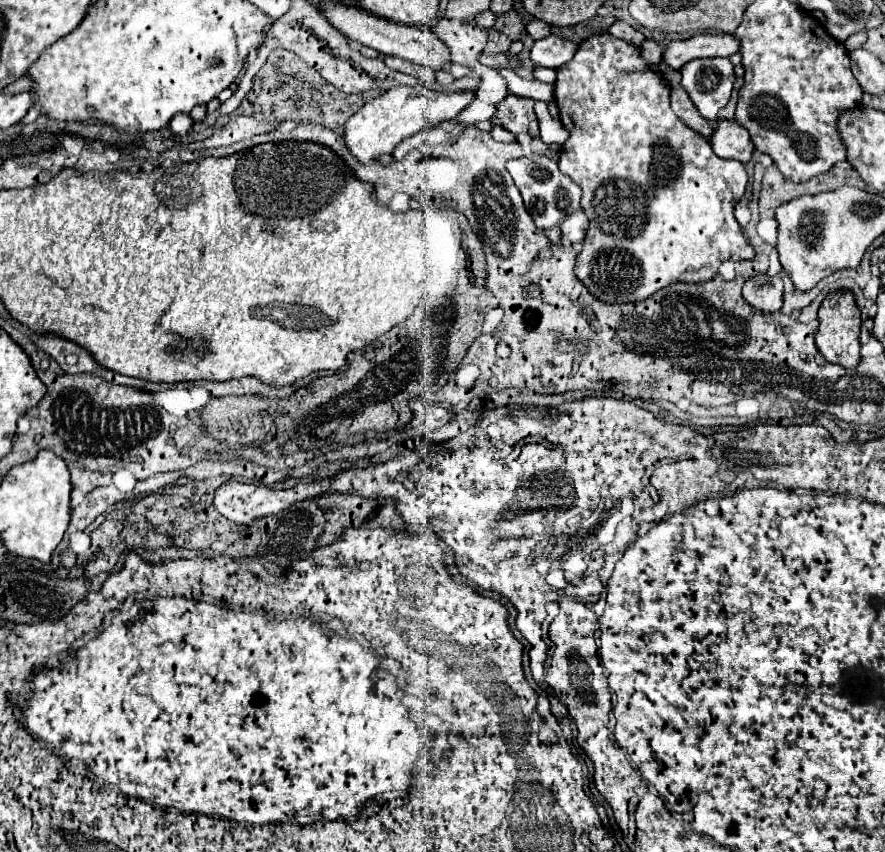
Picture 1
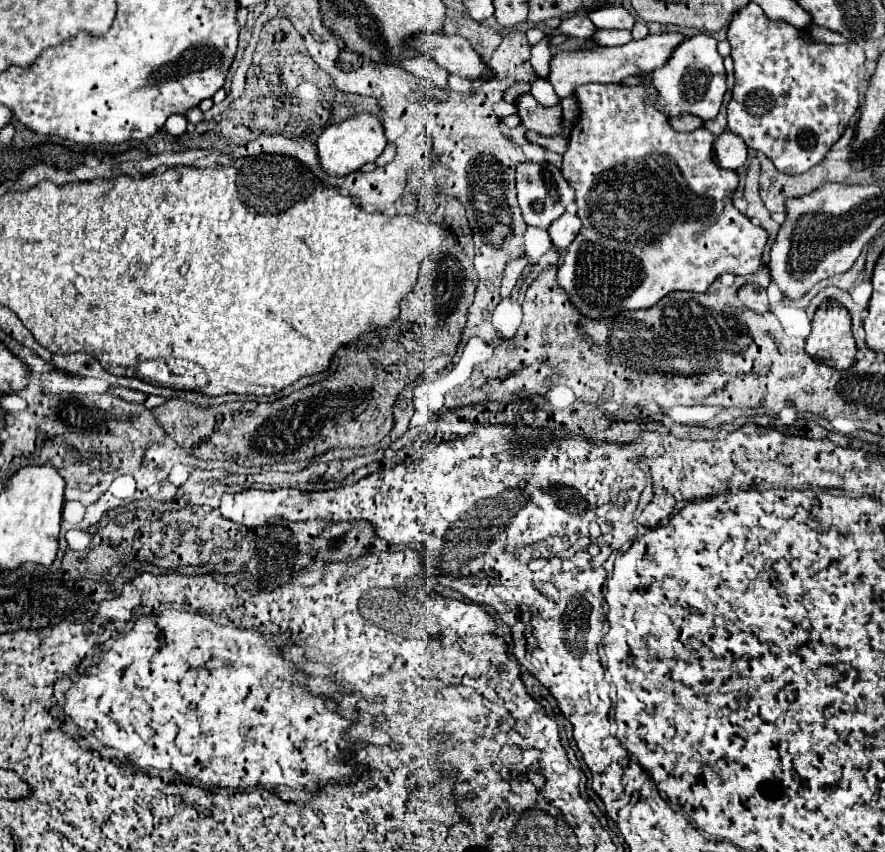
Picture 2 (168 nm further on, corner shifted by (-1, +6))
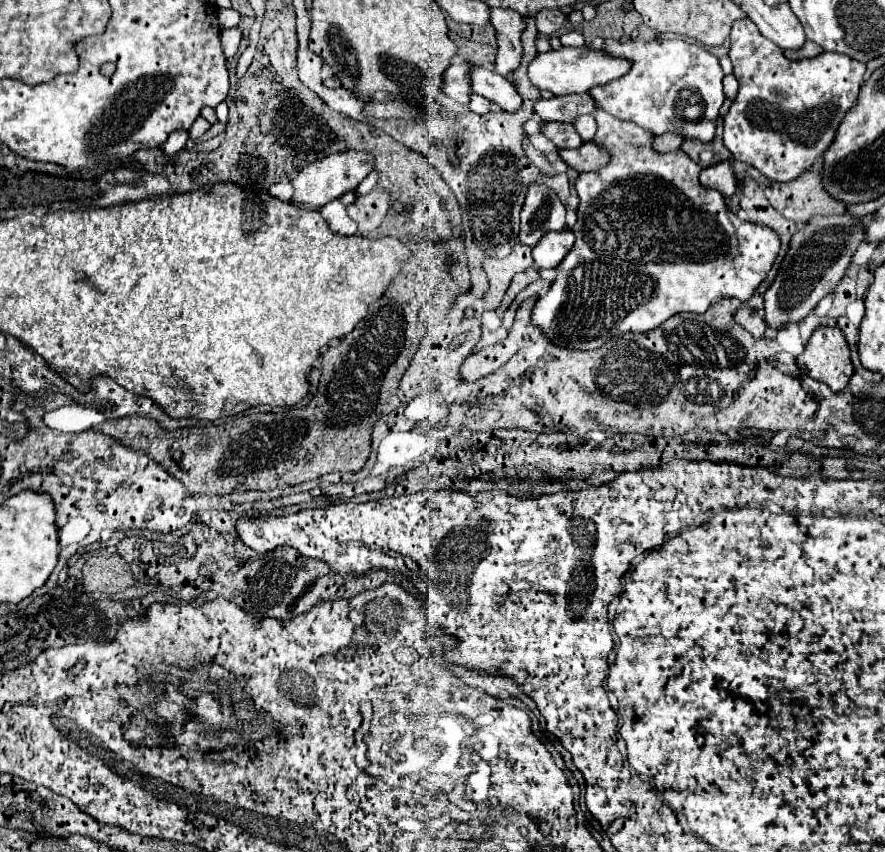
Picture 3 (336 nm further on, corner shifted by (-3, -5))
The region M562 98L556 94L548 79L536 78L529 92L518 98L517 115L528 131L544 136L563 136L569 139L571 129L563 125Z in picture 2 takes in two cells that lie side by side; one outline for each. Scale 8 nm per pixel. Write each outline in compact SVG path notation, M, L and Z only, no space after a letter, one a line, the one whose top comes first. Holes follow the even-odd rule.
M536 78L531 82L530 94L536 98L536 101L542 106L558 106L562 102L560 95L556 94L554 87L551 86L548 79Z
M527 92L518 98L517 115L528 131L544 136L563 136L569 139L571 129L563 125L563 113L560 105L546 107Z

